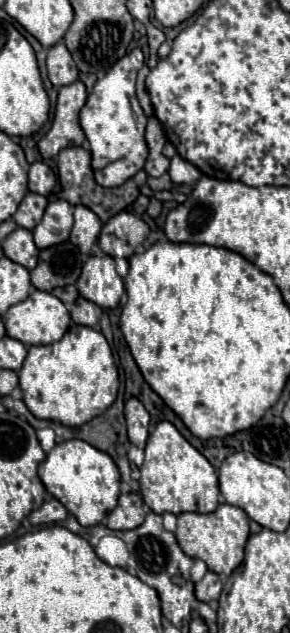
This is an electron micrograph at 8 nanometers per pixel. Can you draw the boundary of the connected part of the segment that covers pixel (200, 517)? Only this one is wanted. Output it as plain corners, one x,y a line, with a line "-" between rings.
218,504
218,508
210,514
198,514
198,512
182,512
178,514
178,528
176,528
178,544
182,546
184,554
190,554
190,558
200,558
208,564
208,568
216,574
230,576
232,570
242,562
244,558
244,546
250,536
248,530
248,514
232,504

